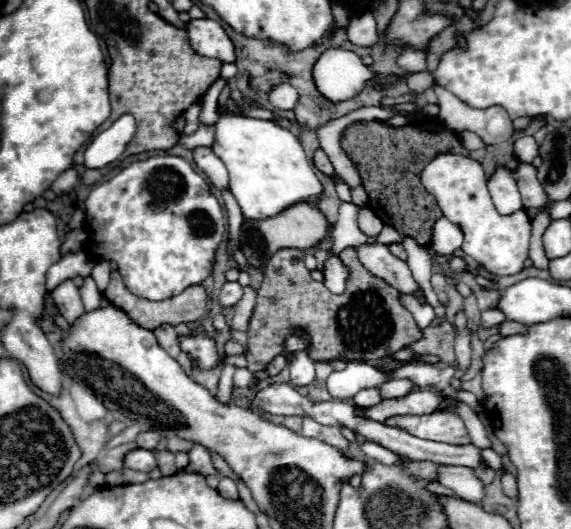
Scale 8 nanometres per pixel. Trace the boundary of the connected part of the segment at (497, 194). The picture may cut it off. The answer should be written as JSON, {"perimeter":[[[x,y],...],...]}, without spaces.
{"perimeter":[[[498,166],[488,180],[488,190],[494,200],[494,206],[500,214],[512,214],[522,208],[518,182],[514,178],[514,170]]]}

